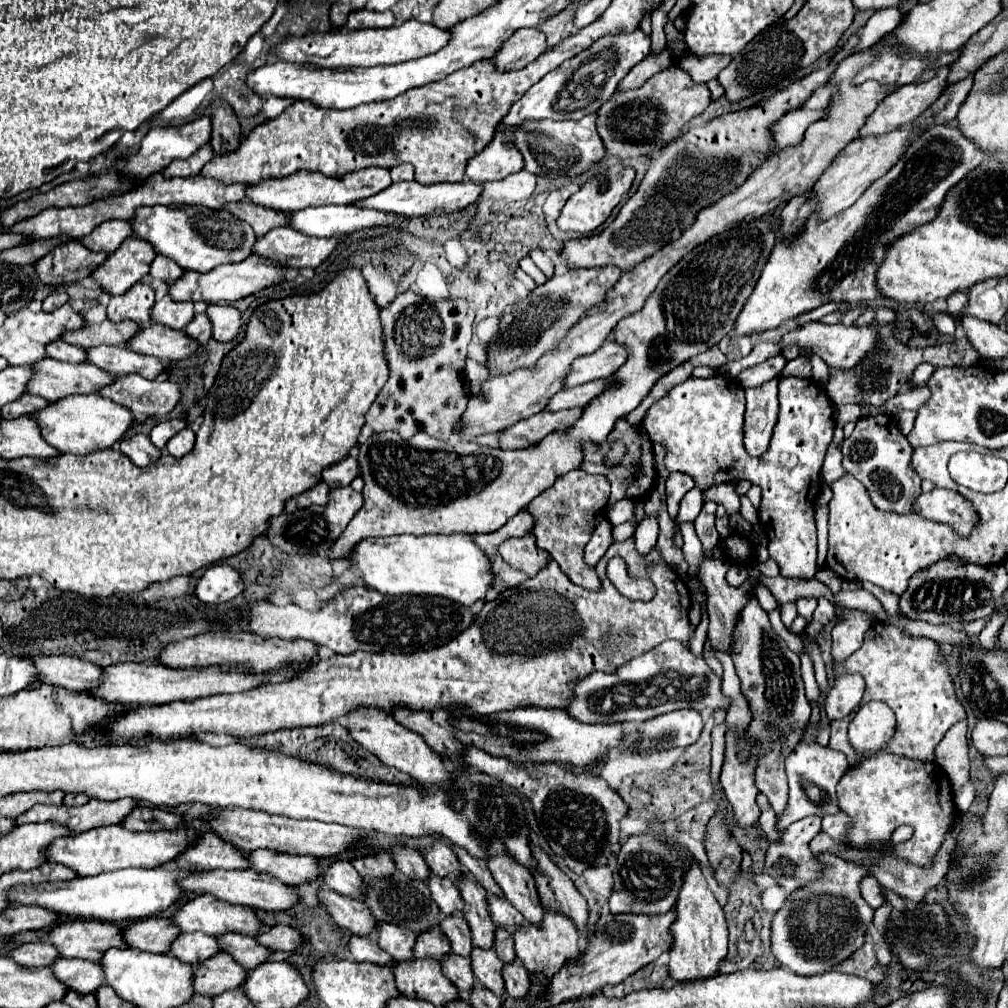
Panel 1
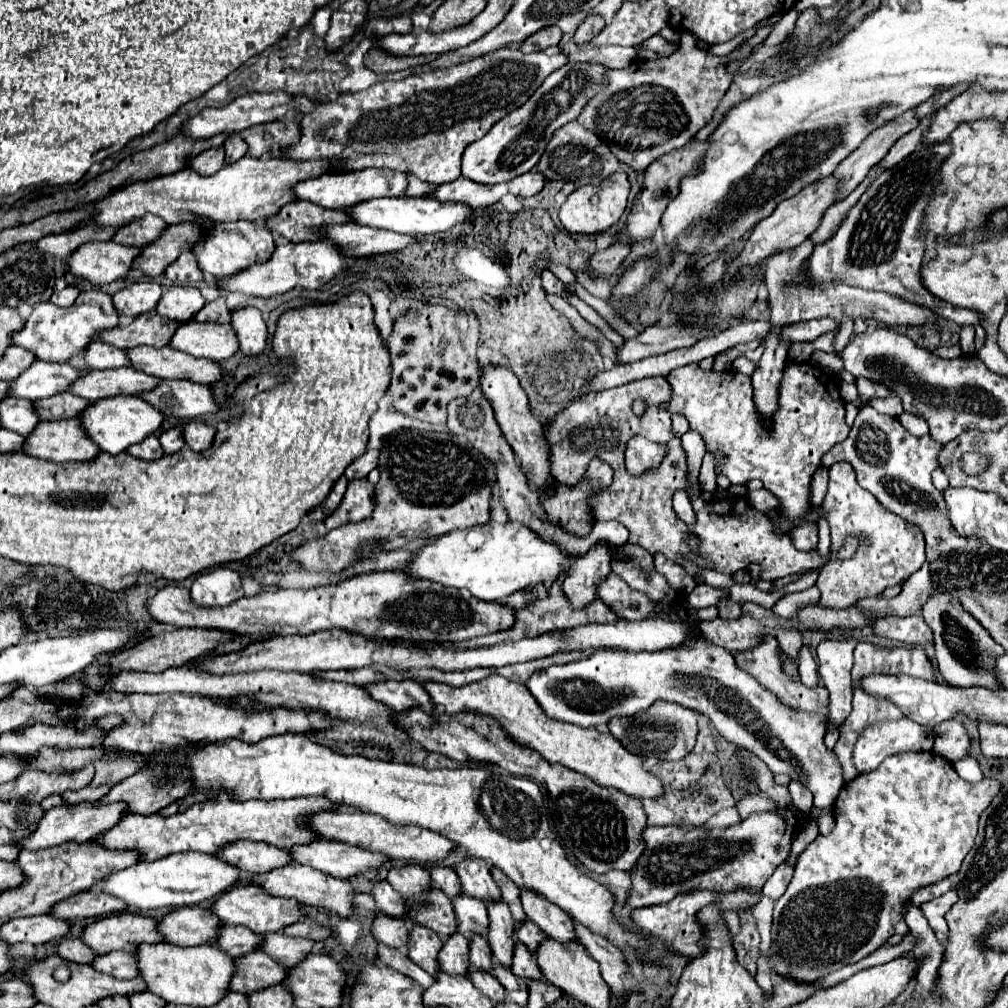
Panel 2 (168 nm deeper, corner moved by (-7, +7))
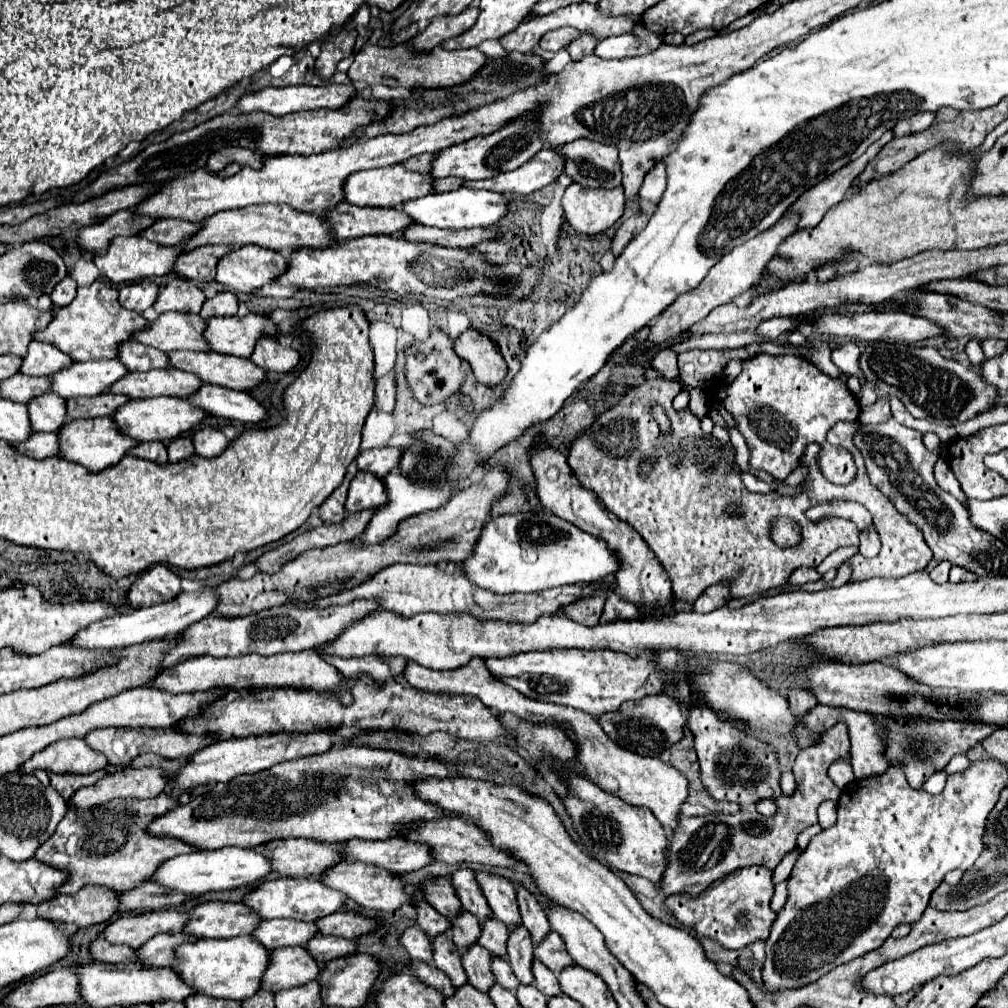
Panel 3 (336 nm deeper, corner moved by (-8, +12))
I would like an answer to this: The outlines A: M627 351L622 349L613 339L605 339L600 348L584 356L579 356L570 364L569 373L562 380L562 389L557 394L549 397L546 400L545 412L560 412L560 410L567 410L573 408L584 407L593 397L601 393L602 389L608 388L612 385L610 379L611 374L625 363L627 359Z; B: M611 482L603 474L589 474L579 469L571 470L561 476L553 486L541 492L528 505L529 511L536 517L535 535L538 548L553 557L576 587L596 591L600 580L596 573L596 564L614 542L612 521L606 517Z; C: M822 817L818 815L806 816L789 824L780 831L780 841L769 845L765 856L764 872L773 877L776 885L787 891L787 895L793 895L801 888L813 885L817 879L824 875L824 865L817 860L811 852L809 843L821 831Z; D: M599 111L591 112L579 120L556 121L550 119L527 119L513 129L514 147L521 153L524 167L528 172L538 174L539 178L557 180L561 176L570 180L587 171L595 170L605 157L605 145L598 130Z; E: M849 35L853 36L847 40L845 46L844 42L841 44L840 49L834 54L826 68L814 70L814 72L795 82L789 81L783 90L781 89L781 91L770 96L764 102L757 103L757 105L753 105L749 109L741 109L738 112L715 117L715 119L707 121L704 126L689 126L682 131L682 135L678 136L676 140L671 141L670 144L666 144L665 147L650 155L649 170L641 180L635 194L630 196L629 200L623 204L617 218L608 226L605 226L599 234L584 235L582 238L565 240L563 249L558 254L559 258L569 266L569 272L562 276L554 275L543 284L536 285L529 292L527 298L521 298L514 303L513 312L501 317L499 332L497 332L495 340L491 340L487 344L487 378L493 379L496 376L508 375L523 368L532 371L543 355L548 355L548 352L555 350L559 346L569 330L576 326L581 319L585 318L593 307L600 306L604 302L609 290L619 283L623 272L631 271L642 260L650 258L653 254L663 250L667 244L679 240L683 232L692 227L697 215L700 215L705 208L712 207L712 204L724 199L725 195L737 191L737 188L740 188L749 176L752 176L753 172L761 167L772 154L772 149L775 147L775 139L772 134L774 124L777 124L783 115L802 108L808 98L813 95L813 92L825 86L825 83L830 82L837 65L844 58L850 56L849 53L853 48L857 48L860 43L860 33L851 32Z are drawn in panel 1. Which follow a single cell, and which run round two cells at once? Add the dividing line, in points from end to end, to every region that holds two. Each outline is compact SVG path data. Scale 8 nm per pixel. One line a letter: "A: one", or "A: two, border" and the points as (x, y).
A: two, border (609, 379), (604, 377), (562, 389)
B: two, border (606, 517), (593, 529), (588, 542), (584, 546), (584, 560), (595, 567)
C: one
D: one
E: two, border (570, 269), (615, 265), (622, 272)

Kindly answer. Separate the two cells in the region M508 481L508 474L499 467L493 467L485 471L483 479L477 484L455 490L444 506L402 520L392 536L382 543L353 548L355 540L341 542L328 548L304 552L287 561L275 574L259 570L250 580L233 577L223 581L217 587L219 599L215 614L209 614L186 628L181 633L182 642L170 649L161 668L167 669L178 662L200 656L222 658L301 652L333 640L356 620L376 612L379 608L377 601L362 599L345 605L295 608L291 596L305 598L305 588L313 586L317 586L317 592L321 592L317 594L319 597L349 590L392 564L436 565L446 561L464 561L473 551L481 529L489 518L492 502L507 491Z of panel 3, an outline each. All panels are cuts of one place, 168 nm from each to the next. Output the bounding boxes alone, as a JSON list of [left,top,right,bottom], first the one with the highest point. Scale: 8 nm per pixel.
[[215,467,508,617],[161,600,379,668]]

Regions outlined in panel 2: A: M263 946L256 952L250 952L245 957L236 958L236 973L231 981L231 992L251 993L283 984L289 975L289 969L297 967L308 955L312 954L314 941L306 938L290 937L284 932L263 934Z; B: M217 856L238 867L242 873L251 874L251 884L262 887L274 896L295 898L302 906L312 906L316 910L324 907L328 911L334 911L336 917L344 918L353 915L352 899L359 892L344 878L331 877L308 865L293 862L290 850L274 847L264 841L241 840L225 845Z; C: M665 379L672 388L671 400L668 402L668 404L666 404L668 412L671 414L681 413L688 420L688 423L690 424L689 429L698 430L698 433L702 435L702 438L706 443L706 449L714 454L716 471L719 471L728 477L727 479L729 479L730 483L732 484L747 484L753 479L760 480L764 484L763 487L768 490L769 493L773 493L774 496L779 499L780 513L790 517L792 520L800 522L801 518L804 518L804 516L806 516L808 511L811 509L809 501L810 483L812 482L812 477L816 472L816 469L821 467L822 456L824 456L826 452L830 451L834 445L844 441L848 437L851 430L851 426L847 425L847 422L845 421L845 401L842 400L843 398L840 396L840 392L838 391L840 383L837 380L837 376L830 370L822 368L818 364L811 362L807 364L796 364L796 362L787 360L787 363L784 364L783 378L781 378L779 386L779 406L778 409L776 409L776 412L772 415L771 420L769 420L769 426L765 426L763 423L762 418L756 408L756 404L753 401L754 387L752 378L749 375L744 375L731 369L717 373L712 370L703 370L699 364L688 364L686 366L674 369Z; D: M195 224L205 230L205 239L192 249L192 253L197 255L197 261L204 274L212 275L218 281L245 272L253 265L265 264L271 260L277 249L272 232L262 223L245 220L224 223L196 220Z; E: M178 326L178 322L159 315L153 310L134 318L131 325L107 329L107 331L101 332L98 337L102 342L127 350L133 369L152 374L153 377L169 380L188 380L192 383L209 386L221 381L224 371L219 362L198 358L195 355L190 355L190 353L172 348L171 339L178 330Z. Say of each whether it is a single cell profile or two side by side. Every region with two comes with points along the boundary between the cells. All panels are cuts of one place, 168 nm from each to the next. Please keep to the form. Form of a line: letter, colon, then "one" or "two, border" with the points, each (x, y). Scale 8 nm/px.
A: two, border (258, 950), (269, 954), (288, 969)
B: two, border (293, 862), (265, 873), (252, 875)
C: one
D: one
E: two, border (170, 346), (158, 348), (141, 345), (127, 350)

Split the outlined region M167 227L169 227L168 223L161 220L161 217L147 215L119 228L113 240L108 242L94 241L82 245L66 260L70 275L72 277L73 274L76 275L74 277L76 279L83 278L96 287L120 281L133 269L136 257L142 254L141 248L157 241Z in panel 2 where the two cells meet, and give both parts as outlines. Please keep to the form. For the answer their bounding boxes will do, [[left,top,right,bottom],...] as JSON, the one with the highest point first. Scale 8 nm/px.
[[113,215,168,248],[66,240,141,287]]

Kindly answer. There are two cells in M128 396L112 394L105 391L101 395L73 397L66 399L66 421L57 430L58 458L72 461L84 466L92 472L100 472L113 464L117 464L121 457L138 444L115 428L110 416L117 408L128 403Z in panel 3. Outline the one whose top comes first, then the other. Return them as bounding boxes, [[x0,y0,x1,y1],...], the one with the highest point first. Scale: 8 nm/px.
[[66,391,128,421],[56,417,138,472]]

